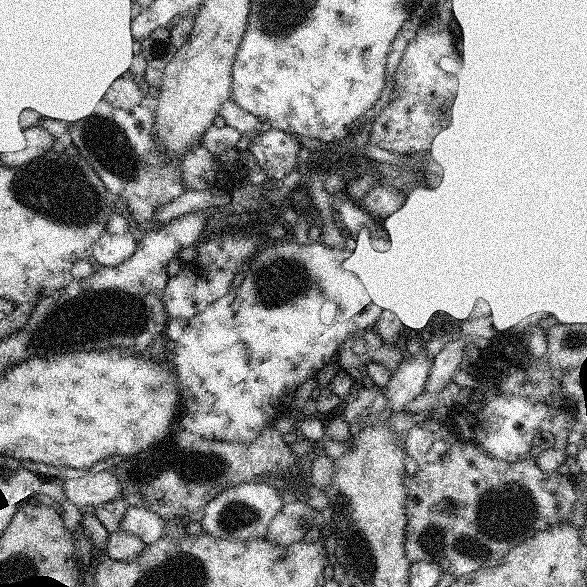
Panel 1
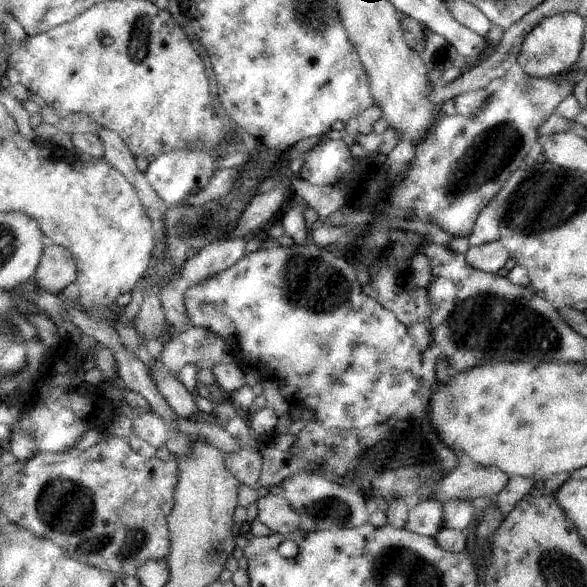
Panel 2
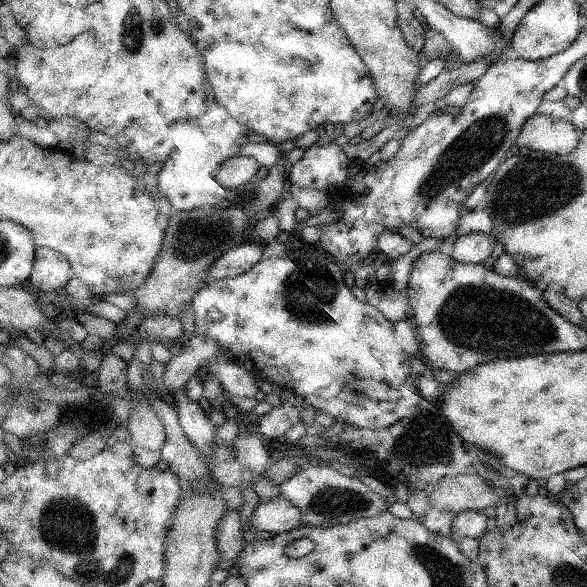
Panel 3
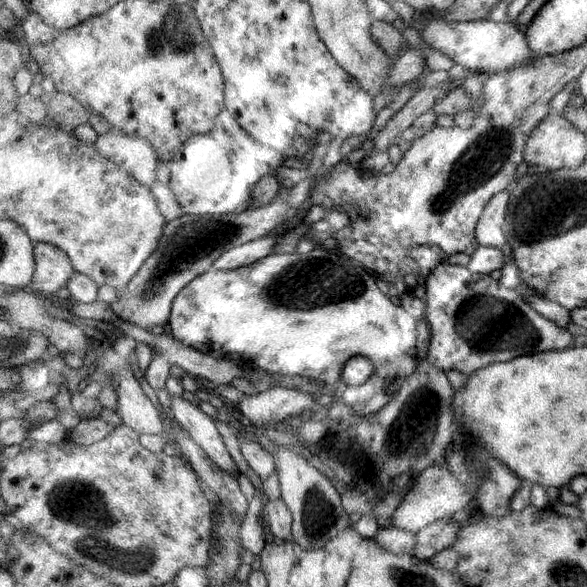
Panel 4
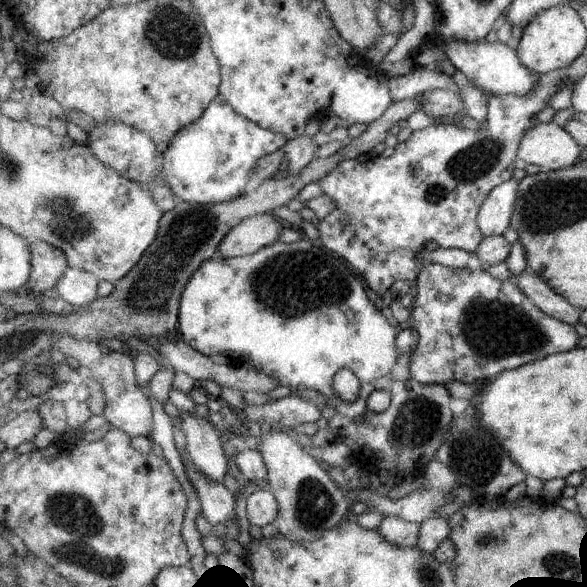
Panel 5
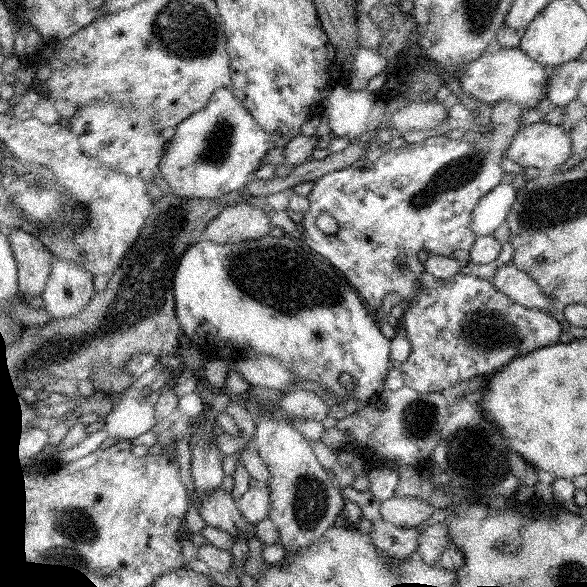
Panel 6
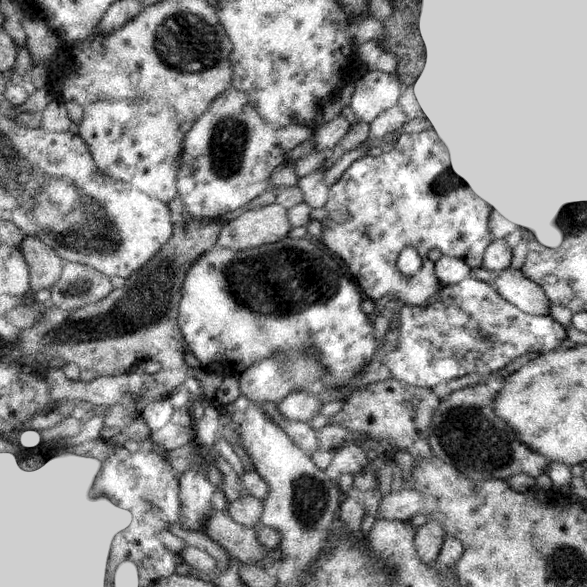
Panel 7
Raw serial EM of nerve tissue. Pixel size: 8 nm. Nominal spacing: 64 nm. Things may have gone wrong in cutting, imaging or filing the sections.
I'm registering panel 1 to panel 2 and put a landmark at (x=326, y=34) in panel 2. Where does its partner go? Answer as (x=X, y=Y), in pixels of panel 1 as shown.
(x=273, y=27)

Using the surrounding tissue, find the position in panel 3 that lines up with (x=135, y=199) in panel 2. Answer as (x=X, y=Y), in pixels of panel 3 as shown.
(x=140, y=205)

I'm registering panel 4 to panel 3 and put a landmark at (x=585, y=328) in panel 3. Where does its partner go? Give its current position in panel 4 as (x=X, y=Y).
(x=575, y=332)

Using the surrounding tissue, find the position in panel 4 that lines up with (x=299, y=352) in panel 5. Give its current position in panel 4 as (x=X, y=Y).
(x=302, y=341)

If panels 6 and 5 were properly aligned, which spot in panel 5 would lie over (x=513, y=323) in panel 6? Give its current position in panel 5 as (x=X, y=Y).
(x=526, y=326)

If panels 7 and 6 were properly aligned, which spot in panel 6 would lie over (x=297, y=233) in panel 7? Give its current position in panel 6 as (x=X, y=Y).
(x=284, y=234)

